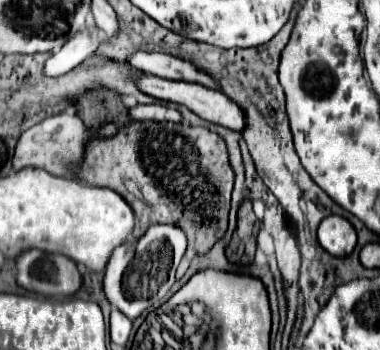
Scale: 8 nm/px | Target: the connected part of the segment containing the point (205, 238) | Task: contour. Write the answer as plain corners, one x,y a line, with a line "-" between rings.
94,89
94,93
86,93
86,97
78,101
76,111
86,121
88,129
98,129
98,125
114,121
118,133
106,137
106,141
90,141
90,145
86,145
86,157
82,157
82,169
74,171
80,181
108,187
130,203
136,215
134,237
140,237
150,223
178,225
186,233
188,249
178,267
180,279
192,257
208,253
226,231
234,185
234,169
230,169
226,143
220,135
204,127
130,121
126,109
122,97
110,89

